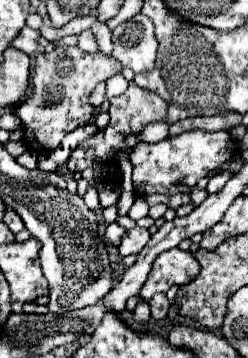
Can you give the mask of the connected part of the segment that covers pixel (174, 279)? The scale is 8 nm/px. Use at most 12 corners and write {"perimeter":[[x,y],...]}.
{"perimeter":[[167,250],[139,296],[151,300],[173,284],[189,284],[201,266],[191,252]]}

